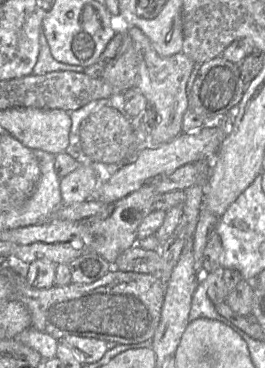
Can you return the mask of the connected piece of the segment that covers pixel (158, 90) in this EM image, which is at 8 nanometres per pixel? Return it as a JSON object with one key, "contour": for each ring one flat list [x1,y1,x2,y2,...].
{"contour":[[127,28,138,55,139,70,136,88,145,96,149,106,153,107,158,115,157,125,149,134,149,144,158,146,183,132,182,119,189,108,186,85,195,62,182,52,162,57,153,49,150,40,139,28]]}

